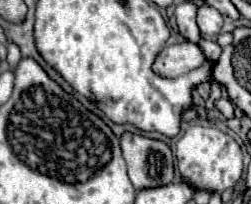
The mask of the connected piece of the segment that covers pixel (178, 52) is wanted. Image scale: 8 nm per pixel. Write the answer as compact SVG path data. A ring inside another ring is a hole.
M181 42L173 46L165 46L155 60L155 72L163 74L165 78L177 78L179 74L187 74L193 68L199 68L207 62L205 52L199 44Z

